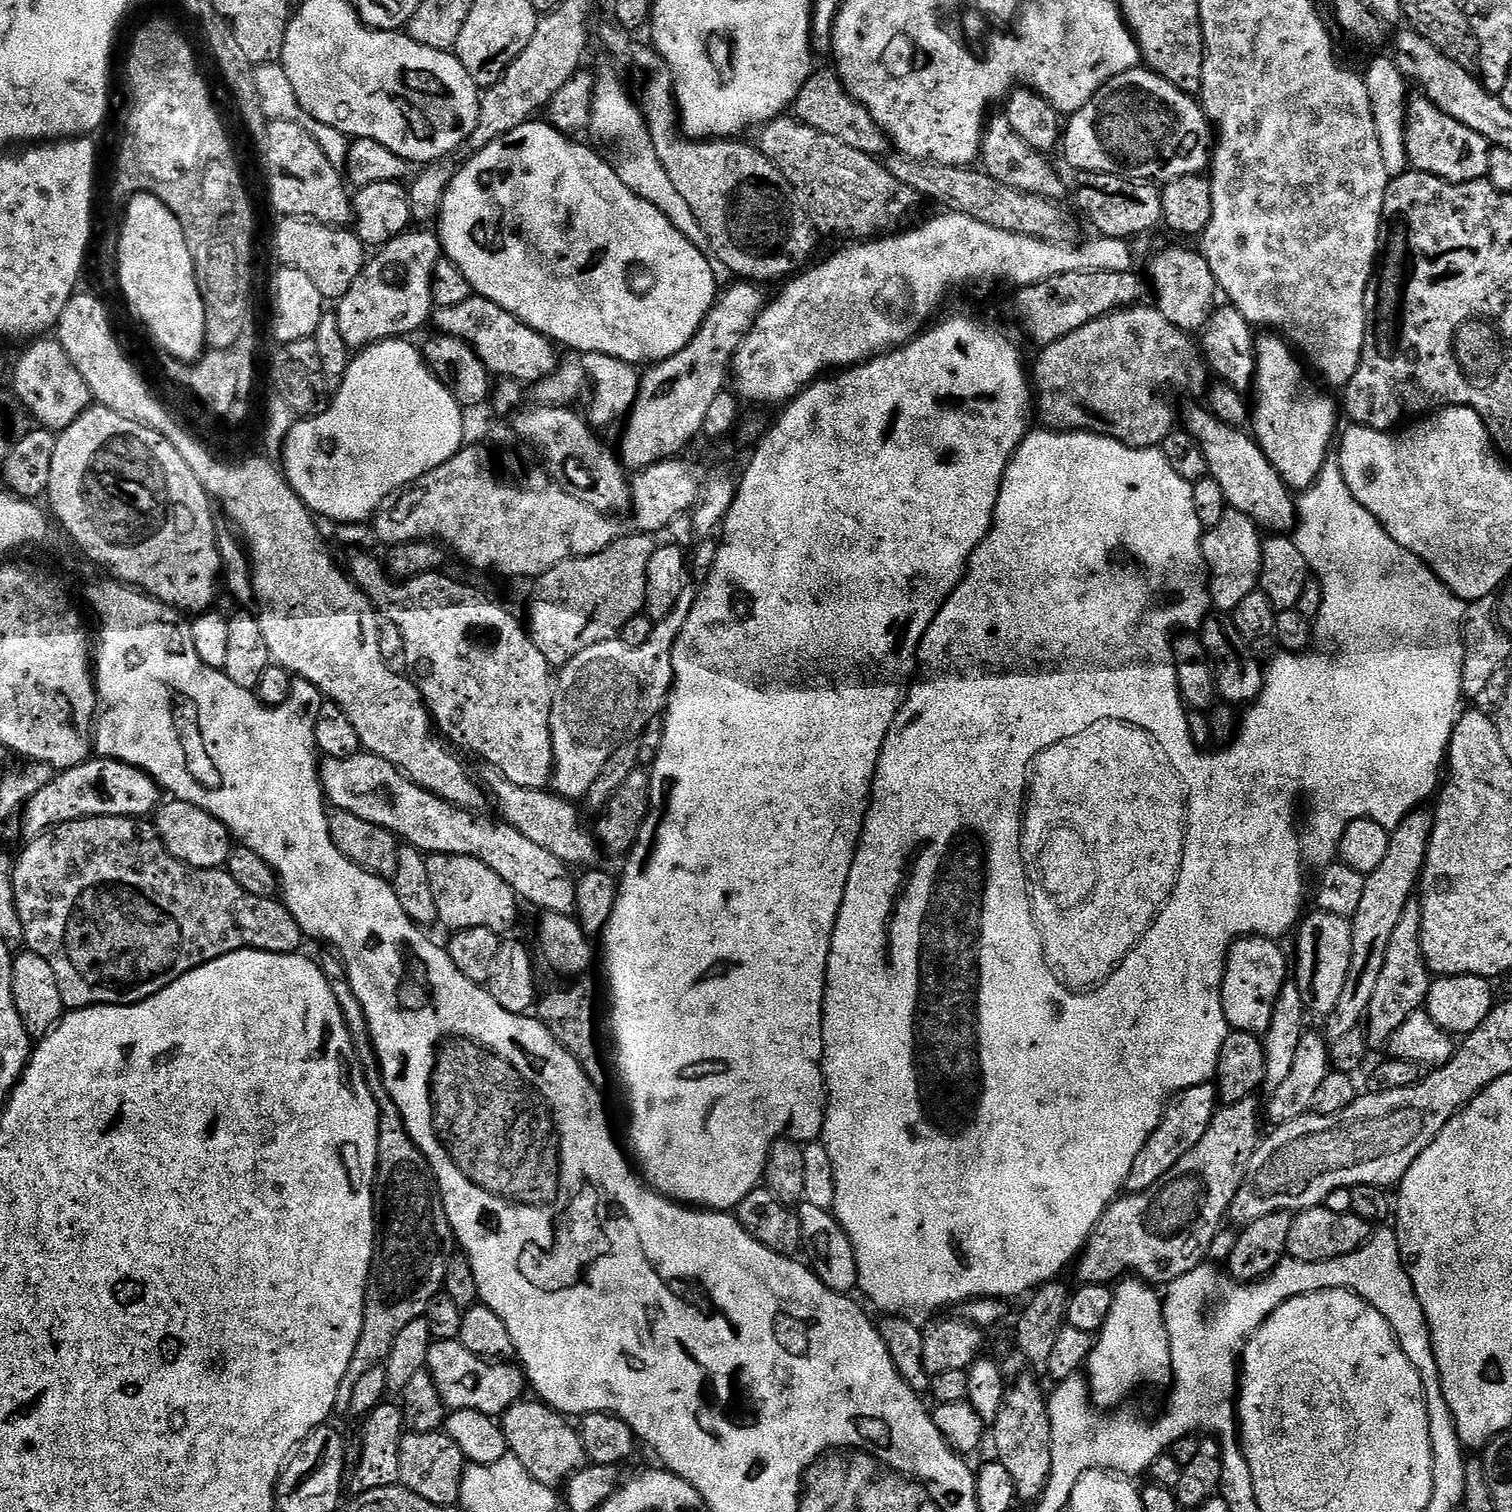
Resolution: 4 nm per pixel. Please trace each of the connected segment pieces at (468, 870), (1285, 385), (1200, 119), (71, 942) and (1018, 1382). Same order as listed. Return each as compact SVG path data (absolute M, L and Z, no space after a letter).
M429 855L430 894L434 894L434 906L438 906L437 921L452 928L453 933L467 928L485 928L497 934L505 934L516 920L518 897L510 885L482 861L468 856Z
M1264 334L1261 340L1259 337L1255 341L1256 404L1254 400L1254 407L1250 412L1250 432L1282 482L1289 489L1306 490L1316 483L1318 474L1329 463L1328 447L1331 444L1333 447L1334 437L1337 435L1338 404L1330 397L1323 396L1304 377L1304 372L1300 369L1299 362L1292 357L1291 351L1293 349L1276 334Z
M1144 66L1132 68L1129 72L1118 74L1112 80L1105 82L1094 94L1094 98L1090 98L1090 102L1086 102L1086 106L1082 106L1077 112L1071 113L1067 117L1062 128L1062 152L1064 148L1064 160L1072 167L1072 170L1076 172L1097 172L1107 176L1120 176L1123 180L1135 180L1137 182L1167 182L1177 180L1183 176L1201 175L1209 167L1213 147L1214 129L1209 124L1208 115L1204 113L1204 105L1200 103L1199 99L1195 95L1182 91L1178 86L1174 86L1165 76L1159 76L1158 73Z
M103 816L102 818L86 818L75 820L69 824L60 824L57 828L51 828L43 832L36 840L27 841L23 845L24 853L14 860L12 869L12 886L16 896L16 913L22 922L24 931L23 943L39 956L44 956L50 964L50 970L54 970L54 978L58 978L58 990L62 994L62 1002L65 1009L95 1008L97 1006L127 1006L130 1004L142 1004L146 998L166 990L178 978L182 978L190 970L194 970L203 964L214 962L231 952L237 952L243 948L257 948L263 952L274 954L286 954L287 952L300 952L300 943L306 940L300 931L298 922L290 914L290 910L282 902L266 896L246 894L238 882L227 872L218 868L192 868L176 860L166 850L166 846L160 841L156 832L155 823L144 818L131 816Z
M1031 1371L1020 1372L1016 1377L1007 1381L1004 1390L1004 1401L998 1410L996 1419L991 1421L990 1436L992 1432L992 1444L996 1447L995 1459L1002 1466L1006 1466L1006 1471L1010 1473L1010 1478L1014 1482L1017 1501L1035 1501L1043 1496L1044 1487L1048 1484L1048 1475L1052 1472L1052 1423L1048 1413L1048 1401L1046 1392L1040 1389L1040 1384L1031 1376Z

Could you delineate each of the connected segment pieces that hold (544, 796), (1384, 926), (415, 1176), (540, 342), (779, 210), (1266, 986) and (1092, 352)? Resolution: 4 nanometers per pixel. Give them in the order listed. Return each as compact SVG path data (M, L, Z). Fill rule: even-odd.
M488 766L483 769L485 785L496 784L492 788L492 792L496 795L496 804L500 807L503 823L511 824L512 827L518 829L522 834L526 834L526 838L530 838L530 842L534 842L538 846L543 846L545 850L550 850L550 854L554 854L558 859L564 861L569 866L575 864L588 864L584 866L592 866L596 860L596 852L598 853L598 841L594 835L593 829L588 828L580 821L580 814L576 810L577 805L569 802L562 796L557 796L551 791L543 788L523 788L522 786L514 786L514 782L505 780L502 773L497 772L495 768Z
M1424 806L1416 808L1396 828L1391 829L1386 858L1382 858L1382 864L1366 876L1362 903L1350 918L1352 953L1350 966L1346 970L1346 986L1342 986L1338 1006L1334 1006L1334 1010L1326 1018L1329 1032L1327 1035L1332 1040L1342 1038L1342 1034L1357 1031L1365 1023L1370 998L1374 998L1374 986L1378 986L1378 974L1382 970L1386 950L1390 946L1390 934L1394 934L1394 926L1398 926L1402 910L1408 905L1408 901L1413 899L1420 874L1424 870L1424 859L1428 853L1434 819L1433 813L1429 809L1427 812L1426 809Z
M405 1143L404 1152L381 1151L376 1165L376 1178L372 1194L372 1204L376 1208L376 1249L372 1255L372 1273L368 1275L368 1285L364 1295L364 1321L362 1334L358 1338L358 1346L354 1346L354 1358L350 1358L350 1366L346 1366L346 1378L342 1378L342 1386L338 1386L338 1398L335 1411L347 1413L350 1398L354 1394L354 1386L362 1379L362 1374L370 1374L370 1370L381 1367L390 1354L390 1346L394 1346L394 1338L398 1330L410 1326L410 1322L421 1319L427 1313L432 1300L441 1295L446 1278L446 1262L450 1255L448 1243L453 1243L452 1228L446 1218L446 1210L440 1201L436 1182L428 1166L428 1161L420 1153L415 1144Z
M471 295L466 302L458 302L458 306L436 308L434 325L437 333L445 337L462 340L472 349L477 360L482 361L485 370L493 377L504 376L505 381L519 382L521 385L535 386L555 372L557 345L540 332L526 326L514 314L502 310L494 302L478 295Z
M609 22L600 32L600 44L616 60L625 60L633 64L640 72L645 72L644 93L638 96L640 113L644 116L644 125L650 130L658 162L674 182L675 189L685 196L688 206L693 210L698 222L706 230L711 246L711 255L717 256L719 263L729 268L733 277L748 282L764 280L787 281L797 275L813 259L818 233L812 217L808 215L795 192L787 187L780 171L760 153L759 147L743 144L740 138L722 140L694 140L682 134L680 113L676 110L676 94L672 91L672 82L662 61L651 47L643 48L633 33L625 32L615 23Z
M1241 936L1228 950L1224 981L1220 987L1222 1010L1229 1029L1263 1034L1268 1031L1278 994L1290 976L1290 960L1284 957L1275 939L1266 936Z
M1133 306L1131 308L1119 308L1117 312L1106 314L1102 318L1094 318L1094 322L1086 322L1074 334L1066 334L1066 338L1058 338L1058 342L1043 345L1039 349L1040 357L1036 360L1036 365L1031 365L1030 380L1034 385L1034 404L1038 409L1038 420L1040 420L1045 429L1055 430L1058 432L1094 432L1098 436L1109 436L1112 440L1130 446L1131 448L1160 448L1164 439L1174 430L1172 424L1172 408L1168 405L1168 400L1160 391L1163 388L1189 388L1192 392L1203 393L1206 385L1209 383L1209 369L1206 367L1206 361L1202 355L1201 349L1192 345L1193 337L1180 328L1176 328L1155 306Z

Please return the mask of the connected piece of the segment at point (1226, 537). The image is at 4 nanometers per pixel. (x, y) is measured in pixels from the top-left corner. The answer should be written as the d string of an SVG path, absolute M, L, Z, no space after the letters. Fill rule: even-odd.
M1225 522L1203 533L1200 545L1212 608L1220 614L1231 614L1247 596L1257 591L1262 580L1262 536L1255 524Z

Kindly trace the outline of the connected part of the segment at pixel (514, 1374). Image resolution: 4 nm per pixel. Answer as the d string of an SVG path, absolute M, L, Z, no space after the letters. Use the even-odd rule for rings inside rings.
M433 1340L426 1371L434 1378L434 1386L438 1386L438 1394L444 1400L445 1409L457 1412L477 1412L483 1416L499 1418L506 1410L510 1410L510 1406L521 1403L523 1396L520 1395L524 1388L526 1392L526 1373L523 1367L512 1362L493 1362L478 1358L470 1354L470 1350L463 1348L459 1340Z

